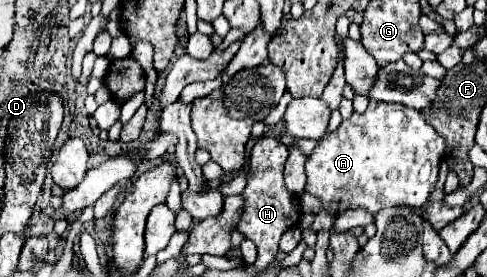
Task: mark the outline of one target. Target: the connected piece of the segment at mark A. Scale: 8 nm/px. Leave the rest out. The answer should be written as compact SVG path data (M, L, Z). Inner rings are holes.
M372 99L364 115L354 113L352 119L342 121L342 125L334 133L318 141L316 151L308 157L306 163L306 191L318 195L322 199L322 209L332 211L336 215L356 207L364 207L370 213L396 205L422 207L428 201L428 195L434 191L438 179L438 163L444 153L444 137L440 137L436 129L426 123L424 115L418 109L400 107L396 103L380 103Z

